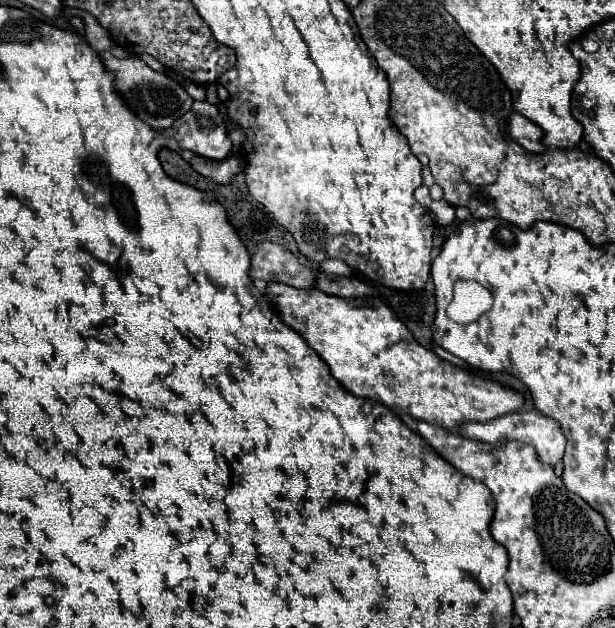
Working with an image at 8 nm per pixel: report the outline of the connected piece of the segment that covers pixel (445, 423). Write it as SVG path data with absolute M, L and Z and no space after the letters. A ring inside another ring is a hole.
M268 283L266 297L276 307L276 313L282 317L282 321L308 341L308 345L328 363L338 383L356 397L378 401L386 407L394 407L396 413L408 413L418 421L434 423L450 431L454 431L460 423L466 421L490 421L498 415L518 411L524 403L524 397L520 393L504 387L502 383L474 377L466 369L452 365L422 347L406 329L406 325L392 317L392 309L378 297L342 299L336 295L326 295L314 287L296 289L282 283Z

